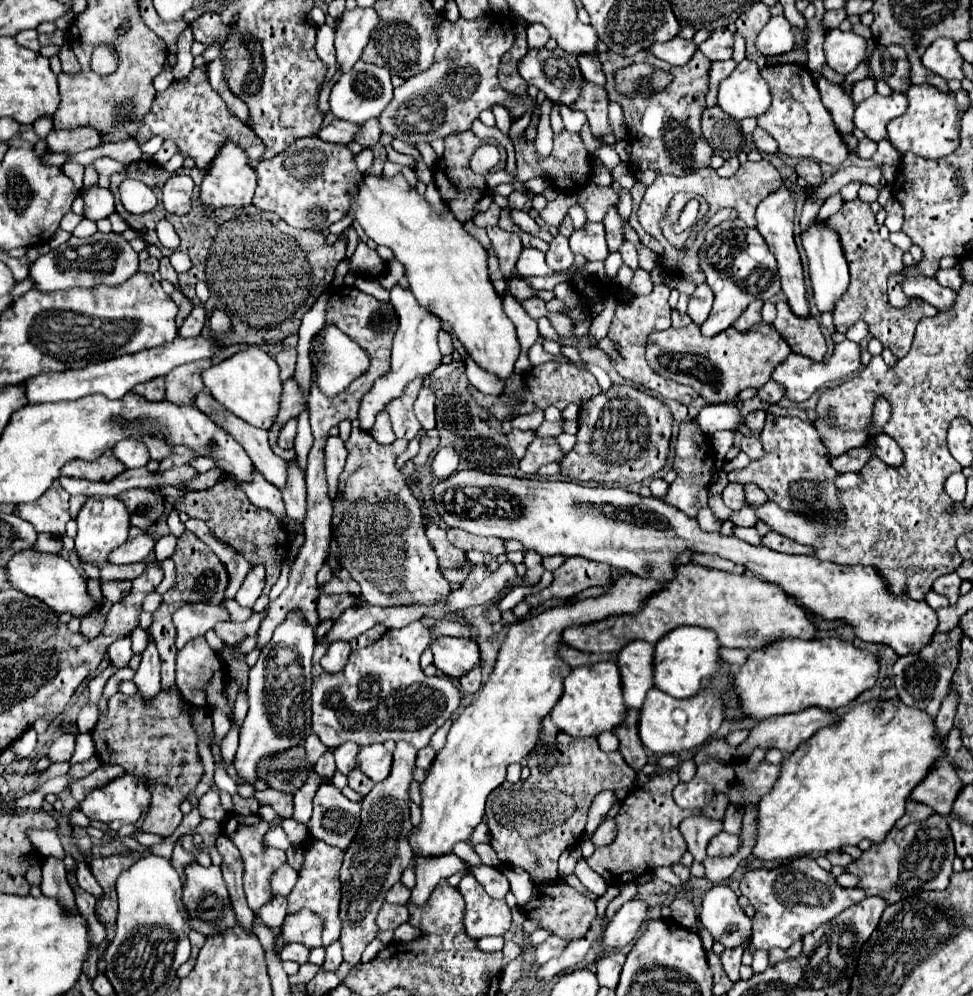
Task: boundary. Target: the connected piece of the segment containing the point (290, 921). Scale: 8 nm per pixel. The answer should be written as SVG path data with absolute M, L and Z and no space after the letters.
M309 910L287 914L277 936L283 938L287 944L299 942L307 948L321 946L321 918L313 916L313 912Z

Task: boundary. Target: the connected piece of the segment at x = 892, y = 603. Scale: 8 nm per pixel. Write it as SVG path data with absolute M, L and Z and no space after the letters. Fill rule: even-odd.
M461 470L439 482L433 498L439 504L439 514L453 528L461 528L477 536L497 536L503 540L513 538L519 540L525 550L533 550L541 556L583 556L619 570L629 570L643 578L653 578L659 584L673 578L677 556L685 548L719 554L721 558L747 566L757 578L781 586L813 614L819 614L825 620L845 620L855 628L855 634L861 640L887 644L897 654L917 654L925 644L929 644L937 628L935 610L931 610L927 602L915 602L907 596L891 596L873 566L839 566L833 562L821 562L815 556L779 554L765 546L751 546L735 536L727 538L717 532L703 532L695 518L687 518L663 500L645 498L621 488L589 488L575 484L573 480L521 480L513 476L491 476L477 470ZM465 486L491 486L497 492L517 498L525 512L519 518L467 518L463 512L457 514L453 506L445 502L445 494ZM603 504L611 504L617 510L627 512L631 520L621 522L615 514L605 516L601 512Z

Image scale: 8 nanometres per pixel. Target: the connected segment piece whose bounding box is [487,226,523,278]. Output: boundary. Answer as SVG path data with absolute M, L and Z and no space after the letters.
M487 228L487 234L491 238L491 244L493 244L493 250L499 258L499 268L503 272L505 278L513 278L513 270L515 270L515 264L519 260L519 254L523 250L521 246L521 240L519 236L513 236L501 228Z

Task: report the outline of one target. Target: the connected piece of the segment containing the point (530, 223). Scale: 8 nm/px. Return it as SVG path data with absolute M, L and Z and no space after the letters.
M513 210L512 218L514 223L524 232L530 233L533 236L540 236L544 241L553 240L553 236L547 230L541 229L527 212L523 213L521 210Z

